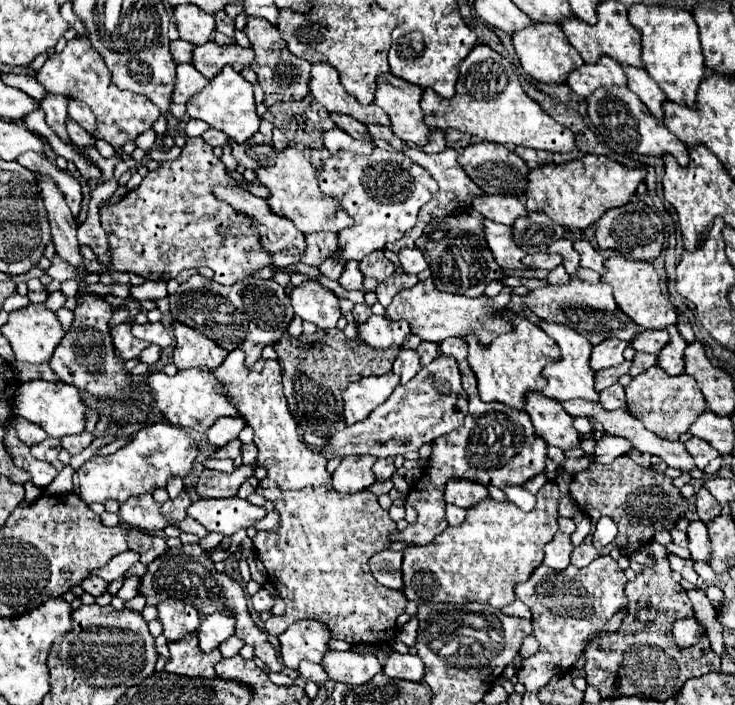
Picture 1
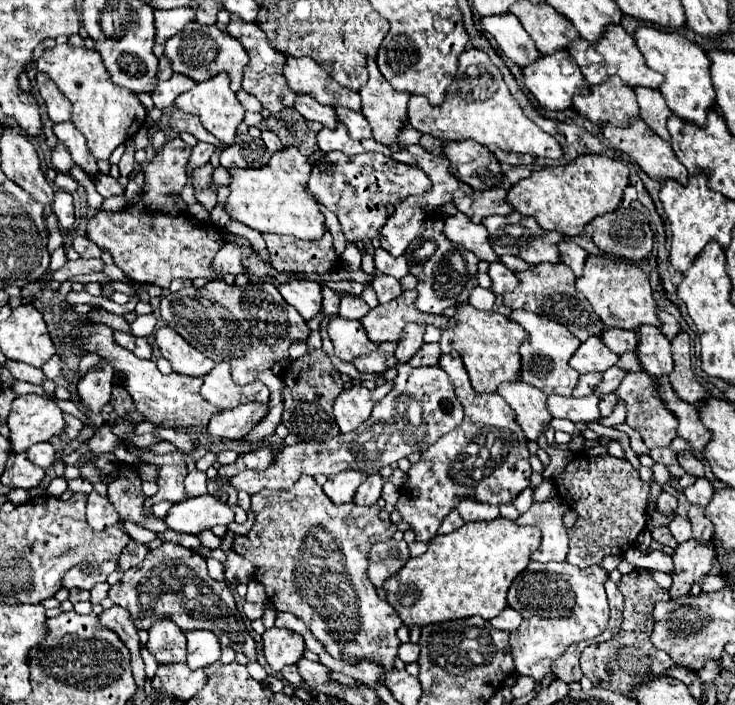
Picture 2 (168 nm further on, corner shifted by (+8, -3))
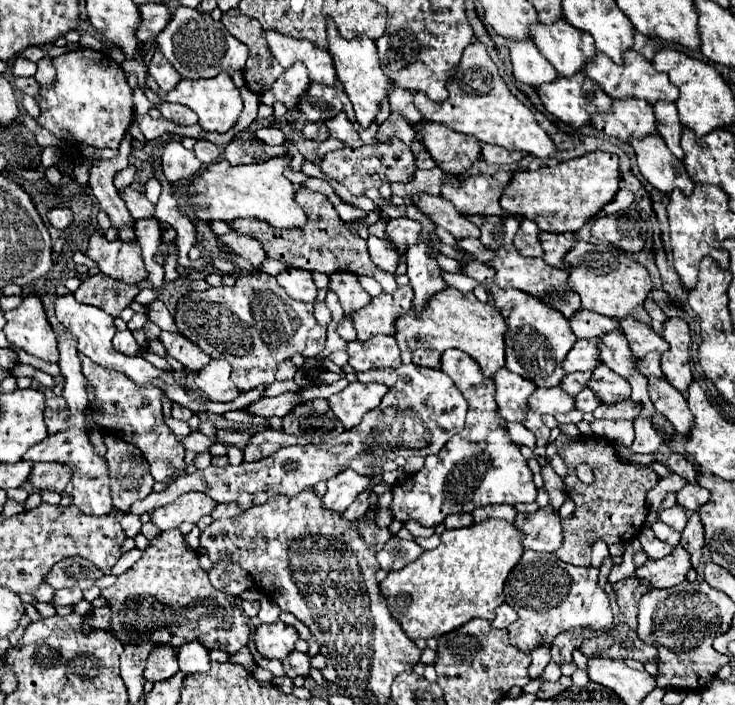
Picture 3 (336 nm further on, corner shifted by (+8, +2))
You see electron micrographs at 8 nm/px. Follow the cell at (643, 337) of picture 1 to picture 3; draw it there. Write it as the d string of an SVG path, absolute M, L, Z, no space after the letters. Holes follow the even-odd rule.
M580 310L578 314L574 314L574 318L570 318L570 326L578 338L588 338L588 340L602 338L612 330L620 330L618 320L594 314L590 310Z

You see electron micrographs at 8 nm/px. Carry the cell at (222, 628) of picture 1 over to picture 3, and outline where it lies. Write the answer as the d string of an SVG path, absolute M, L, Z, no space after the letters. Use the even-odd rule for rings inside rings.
M198 640L186 642L178 648L178 664L184 674L206 672L210 670L210 650Z

